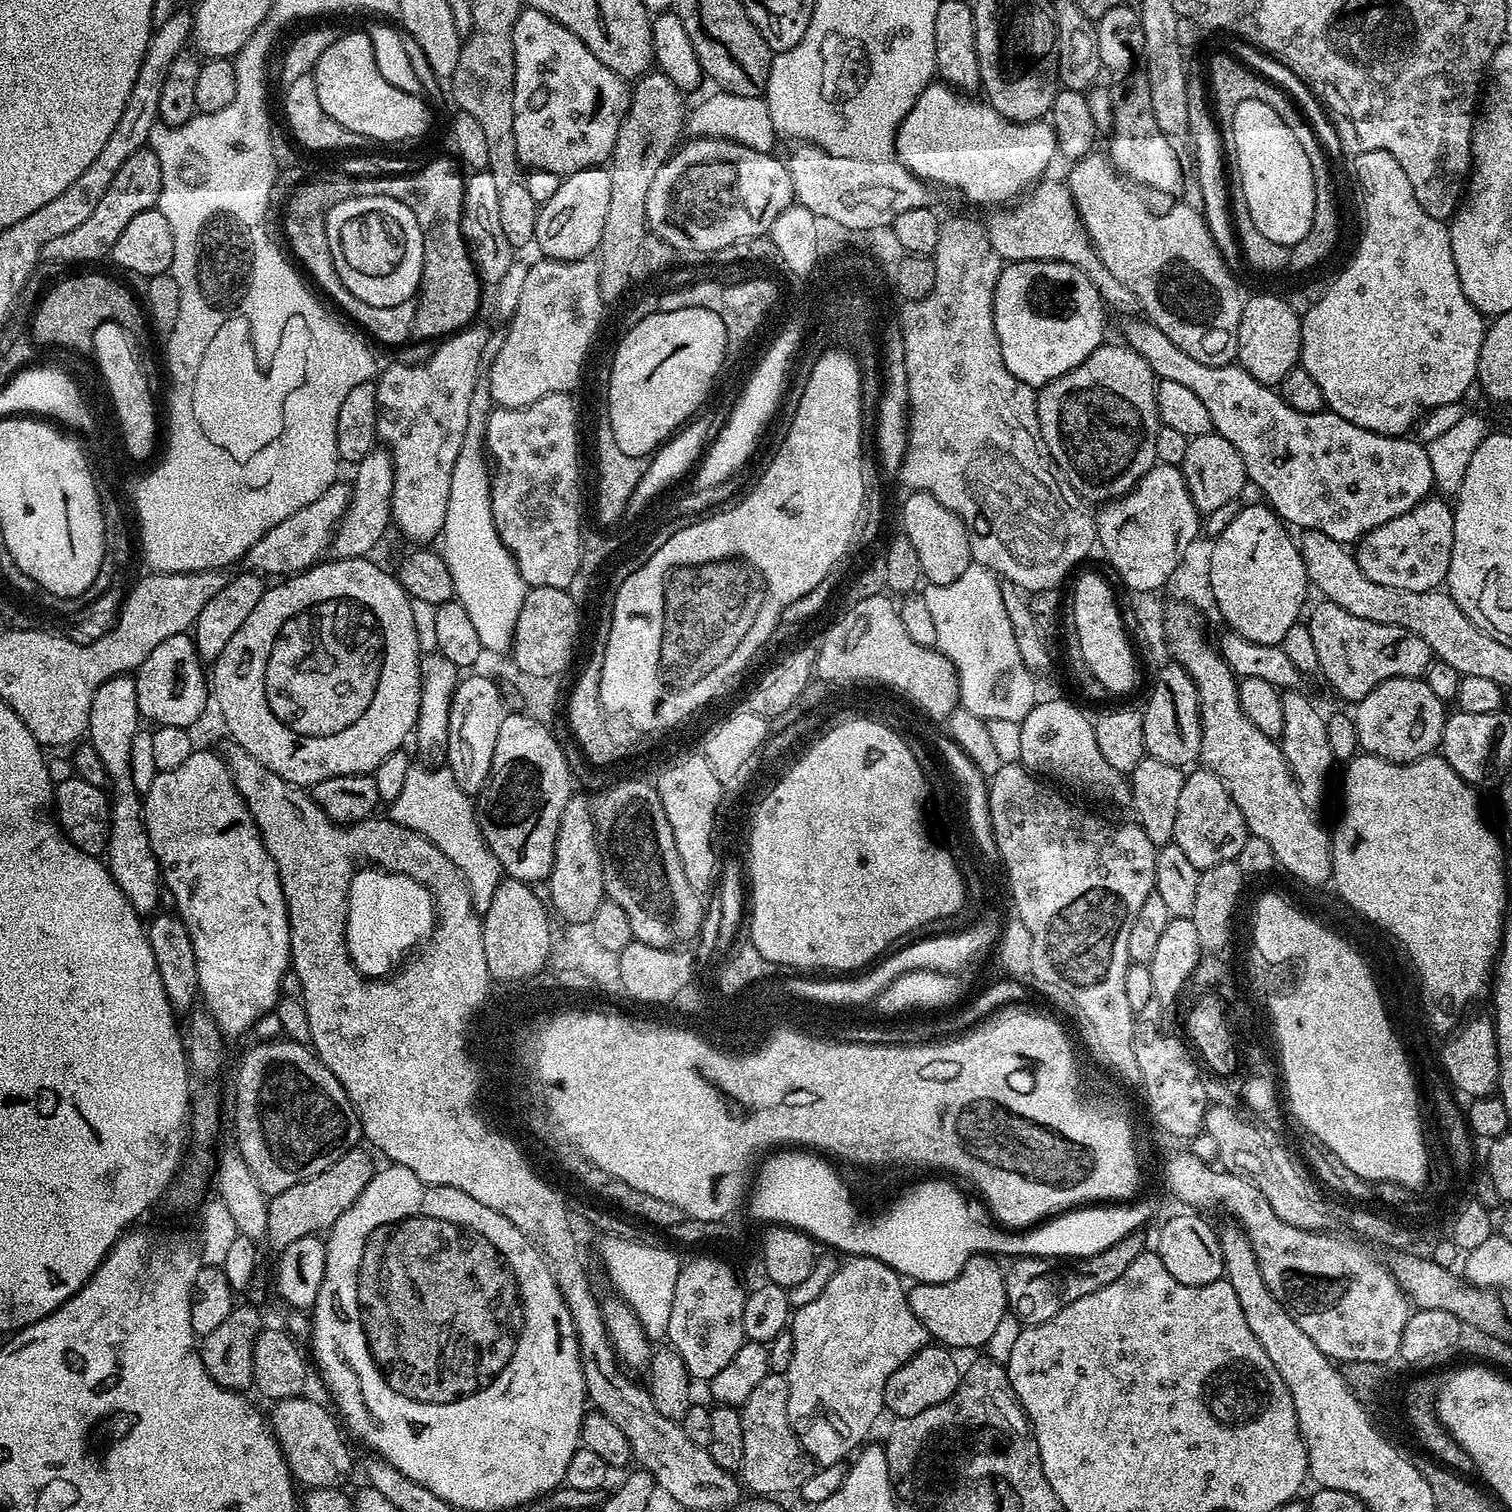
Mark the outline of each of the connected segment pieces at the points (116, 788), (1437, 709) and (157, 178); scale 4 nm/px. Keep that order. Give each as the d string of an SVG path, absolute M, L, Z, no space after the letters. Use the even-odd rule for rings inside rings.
M125 674L102 682L94 694L94 702L90 702L86 740L98 752L110 781L110 838L106 853L108 873L136 912L152 914L157 911L160 892L162 896L162 877L144 825L142 796L137 792L130 774L130 754L139 724L142 724L142 717L136 701L135 679Z
M1390 678L1378 684L1366 698L1355 705L1354 719L1358 726L1358 742L1367 755L1395 764L1408 764L1433 755L1439 749L1446 719L1445 701L1430 690L1427 679Z
M145 146L130 154L126 162L114 174L114 182L110 182L110 190L102 194L98 206L94 206L94 214L82 222L82 226L74 226L67 234L58 234L58 238L50 238L46 246L42 246L41 257L45 261L57 260L60 264L84 264L87 260L100 260L109 255L126 230L126 225L142 214L142 210L150 210L160 203L160 191L162 190L162 166L158 158L152 153L151 147Z

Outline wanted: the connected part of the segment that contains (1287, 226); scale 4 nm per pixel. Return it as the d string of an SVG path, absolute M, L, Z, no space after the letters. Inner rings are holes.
M1247 100L1234 110L1230 129L1236 147L1236 168L1246 194L1250 218L1258 231L1275 244L1294 245L1306 237L1314 222L1315 186L1310 161L1294 133L1266 106Z

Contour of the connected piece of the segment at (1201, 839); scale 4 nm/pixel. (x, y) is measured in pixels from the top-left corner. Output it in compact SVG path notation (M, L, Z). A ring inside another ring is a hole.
M1197 768L1185 777L1178 798L1178 817L1174 842L1181 846L1186 858L1200 871L1235 860L1250 835L1242 812L1233 801L1228 788L1213 772Z

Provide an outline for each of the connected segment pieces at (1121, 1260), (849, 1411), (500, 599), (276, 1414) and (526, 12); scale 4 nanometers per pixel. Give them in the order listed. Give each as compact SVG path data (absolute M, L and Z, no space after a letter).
M1139 1231L1132 1232L1098 1254L1081 1256L1068 1263L1042 1256L1021 1256L1013 1259L1009 1263L1012 1265L1007 1265L1004 1277L1010 1312L1020 1320L1021 1325L1041 1324L1054 1318L1054 1314L1058 1314L1058 1310L1062 1310L1070 1302L1078 1302L1078 1298L1086 1298L1086 1294L1094 1294L1094 1290L1110 1286L1110 1282L1121 1276L1130 1266L1130 1262L1134 1262L1134 1258L1146 1251L1146 1244L1140 1235Z
M869 1256L845 1260L848 1261L837 1267L822 1294L814 1302L795 1309L790 1316L794 1358L790 1358L786 1373L788 1417L794 1434L800 1437L801 1448L820 1466L841 1463L843 1456L853 1455L852 1448L859 1449L869 1439L868 1431L875 1426L880 1412L885 1411L884 1391L890 1374L930 1343L926 1326L910 1310L906 1284L899 1272Z
M477 386L474 398L470 398L470 418L466 418L466 434L462 438L462 450L458 450L458 462L454 462L454 474L450 478L450 502L446 502L446 522L442 533L442 541L444 540L442 555L450 570L450 578L454 578L455 599L459 600L462 606L466 606L466 614L470 614L470 618L474 621L478 638L482 638L482 646L488 654L507 653L511 649L514 626L518 626L518 614L522 610L522 602L529 590L527 582L518 570L512 551L504 545L494 526L490 464L486 459L484 446L486 422L493 407L492 395L487 387Z
M301 1394L275 1401L271 1405L270 1431L274 1434L297 1485L305 1484L303 1487L308 1490L343 1485L343 1480L352 1468L352 1452L340 1434L341 1425L331 1411L328 1413L318 1401L307 1400L306 1397Z
M524 8L518 14L518 22L514 22L514 54L516 55L516 73L514 74L514 146L518 148L518 158L521 165L528 170L550 170L550 174L558 174L560 177L566 177L575 172L581 172L584 168L595 168L609 163L614 142L618 138L618 130L622 118L628 112L628 98L630 95L629 85L610 66L602 66L594 54L566 26L559 24L554 18L550 18L545 12L539 12L533 8Z

